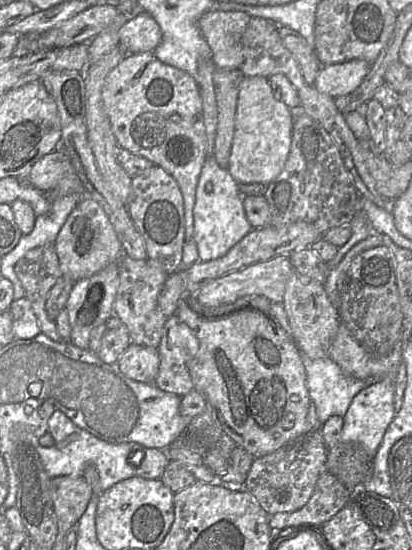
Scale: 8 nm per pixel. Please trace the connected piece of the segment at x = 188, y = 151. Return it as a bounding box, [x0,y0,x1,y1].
[102,52,206,241]

